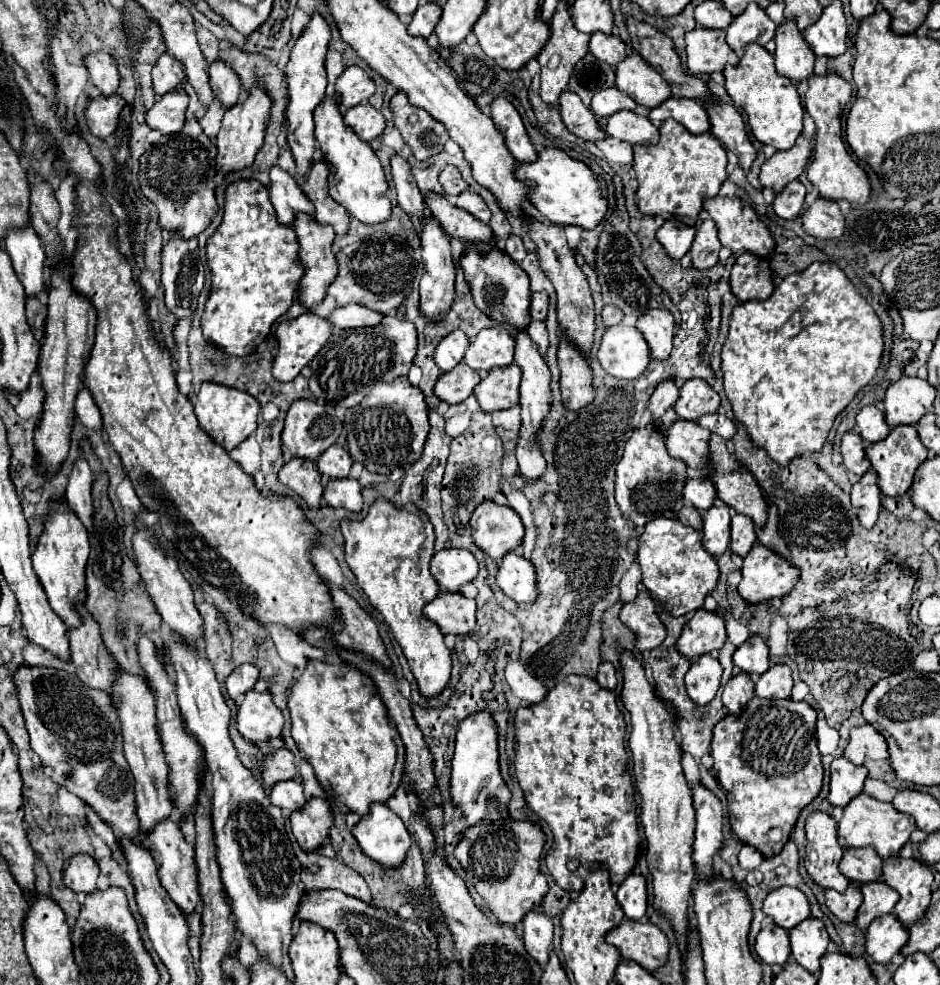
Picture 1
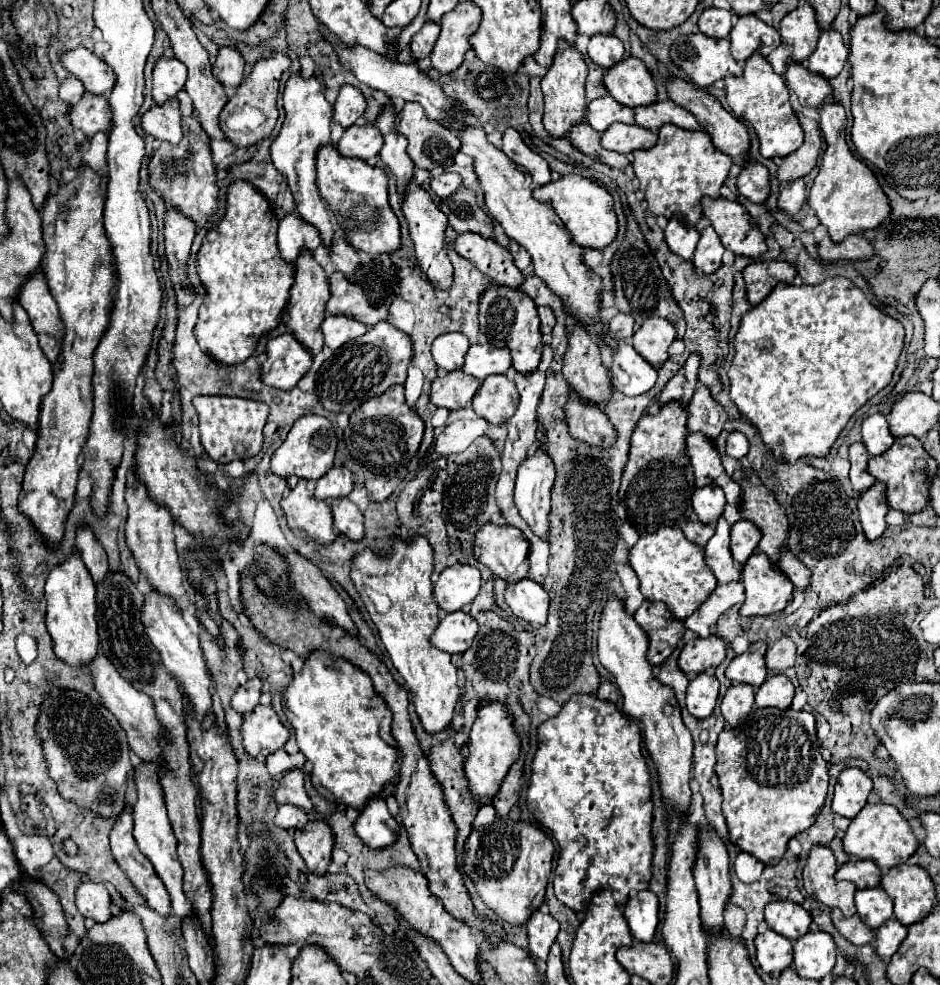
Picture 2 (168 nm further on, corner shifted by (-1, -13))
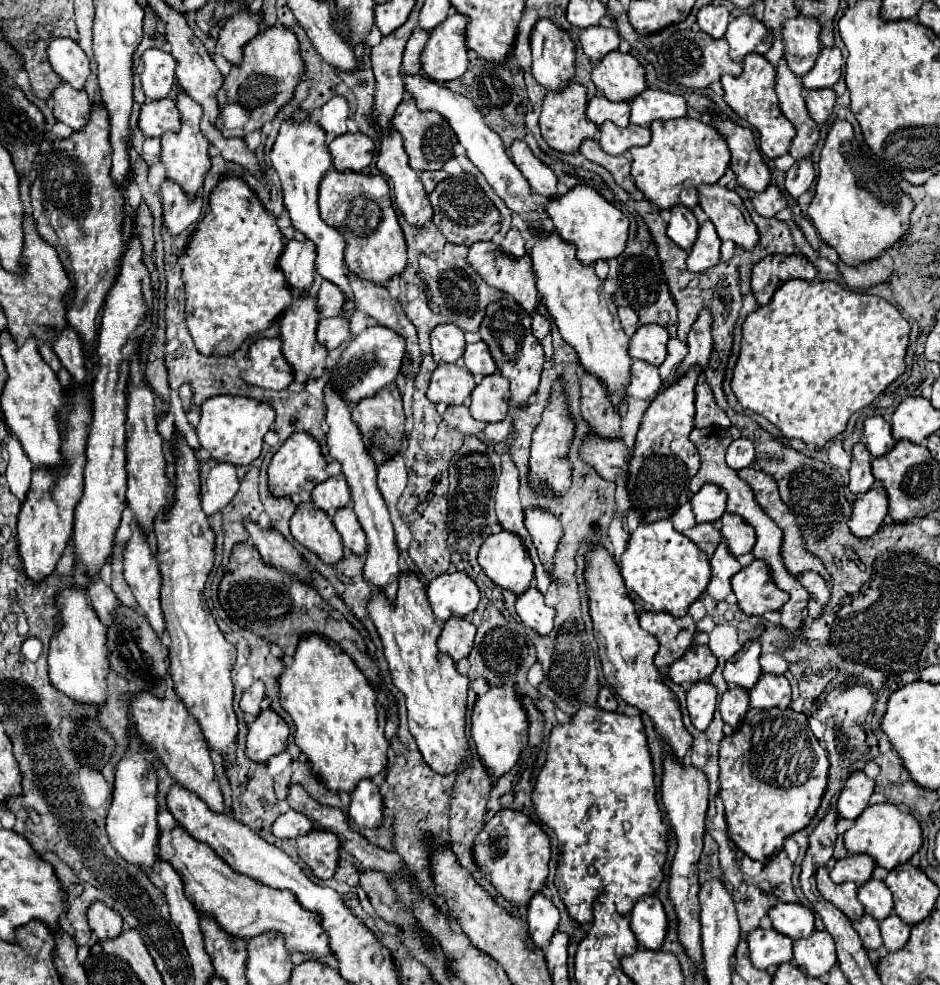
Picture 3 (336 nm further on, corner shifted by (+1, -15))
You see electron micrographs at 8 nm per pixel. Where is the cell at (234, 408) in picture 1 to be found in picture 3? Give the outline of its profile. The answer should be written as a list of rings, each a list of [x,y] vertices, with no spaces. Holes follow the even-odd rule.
[[[213,396],[201,406],[201,420],[197,424],[197,438],[217,462],[229,462],[235,466],[251,464],[263,448],[263,436],[269,432],[275,420],[275,410],[255,398],[245,396]]]

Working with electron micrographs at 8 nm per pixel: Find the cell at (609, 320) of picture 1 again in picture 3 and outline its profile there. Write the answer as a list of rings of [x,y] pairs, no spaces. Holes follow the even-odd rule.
[[[621,306],[621,308],[617,308],[617,310],[619,310],[619,318],[621,318],[621,326],[623,326],[625,334],[627,334],[627,336],[633,336],[633,334],[637,332],[637,328],[639,328],[639,318],[637,318],[637,314],[635,314],[631,308],[627,308],[627,306]]]

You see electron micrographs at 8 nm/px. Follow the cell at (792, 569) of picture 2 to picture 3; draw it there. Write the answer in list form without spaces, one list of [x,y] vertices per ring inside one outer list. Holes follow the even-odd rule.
[[[805,572],[801,576],[797,576],[799,582],[807,588],[807,592],[811,594],[811,600],[809,600],[809,616],[811,618],[817,618],[821,614],[821,610],[825,610],[827,602],[829,602],[829,586],[825,584],[825,580],[817,574],[817,572]]]

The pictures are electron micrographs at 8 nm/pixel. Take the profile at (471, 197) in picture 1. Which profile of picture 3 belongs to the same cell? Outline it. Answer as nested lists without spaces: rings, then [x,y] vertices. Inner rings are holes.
[[[463,172],[459,176],[447,176],[429,194],[429,202],[433,208],[433,224],[453,244],[471,246],[479,240],[491,240],[499,232],[499,210],[485,196],[473,174]]]

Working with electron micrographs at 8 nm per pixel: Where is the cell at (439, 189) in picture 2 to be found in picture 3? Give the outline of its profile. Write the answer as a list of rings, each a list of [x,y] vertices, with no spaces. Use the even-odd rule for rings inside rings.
[[[437,170],[437,172],[421,172],[421,180],[423,180],[423,186],[425,186],[427,194],[433,192],[433,188],[435,188],[445,176],[447,176],[447,174],[445,174],[443,170]]]

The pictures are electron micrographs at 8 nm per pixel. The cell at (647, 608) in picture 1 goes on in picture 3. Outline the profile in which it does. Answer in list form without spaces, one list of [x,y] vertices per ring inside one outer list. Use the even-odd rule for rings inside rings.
[[[643,612],[639,616],[641,628],[659,640],[659,652],[655,656],[655,666],[671,666],[675,660],[689,650],[693,636],[697,632],[695,622],[689,614],[683,618],[673,618],[667,612]]]

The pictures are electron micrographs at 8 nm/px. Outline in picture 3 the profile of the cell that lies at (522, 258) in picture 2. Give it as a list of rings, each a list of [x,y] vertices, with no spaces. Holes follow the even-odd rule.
[[[511,228],[507,232],[507,236],[503,238],[503,242],[501,242],[501,248],[505,252],[513,254],[513,256],[523,256],[525,254],[523,246],[525,246],[525,240],[523,240],[523,236],[521,236],[521,232],[517,228]]]

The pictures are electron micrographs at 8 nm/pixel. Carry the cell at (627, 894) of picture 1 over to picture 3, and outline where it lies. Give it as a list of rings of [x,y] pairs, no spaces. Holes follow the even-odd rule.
[[[643,896],[631,912],[631,930],[641,948],[659,950],[667,934],[667,916],[657,896]]]

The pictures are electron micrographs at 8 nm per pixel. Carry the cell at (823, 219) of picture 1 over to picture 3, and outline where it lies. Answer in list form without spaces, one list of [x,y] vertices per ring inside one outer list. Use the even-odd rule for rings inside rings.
[[[883,254],[877,260],[871,260],[867,264],[859,264],[859,266],[847,266],[837,262],[839,272],[843,276],[843,280],[847,282],[847,286],[851,288],[871,288],[877,286],[881,282],[889,282],[891,274],[893,274],[893,260],[889,254]]]

